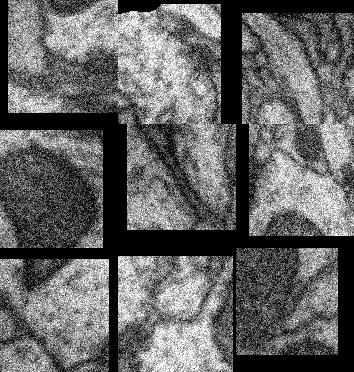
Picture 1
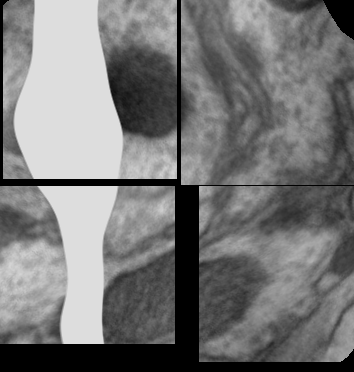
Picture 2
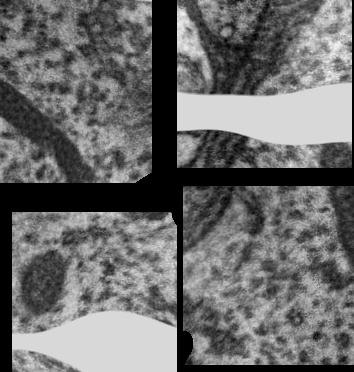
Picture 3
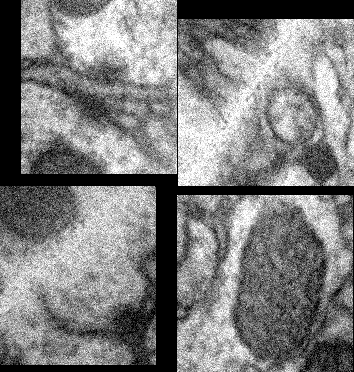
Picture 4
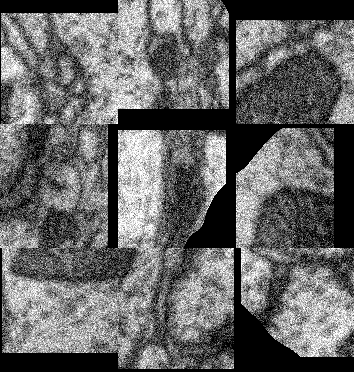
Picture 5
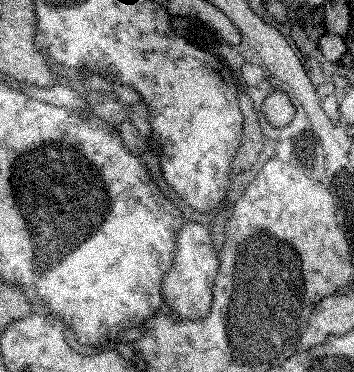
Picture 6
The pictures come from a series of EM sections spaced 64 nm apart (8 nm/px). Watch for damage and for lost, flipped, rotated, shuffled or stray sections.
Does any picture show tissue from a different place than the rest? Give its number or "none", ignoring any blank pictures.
3

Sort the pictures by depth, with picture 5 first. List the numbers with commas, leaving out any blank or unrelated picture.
5, 6, 1, 2, 4

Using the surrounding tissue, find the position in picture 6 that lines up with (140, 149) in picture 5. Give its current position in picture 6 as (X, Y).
(306, 207)

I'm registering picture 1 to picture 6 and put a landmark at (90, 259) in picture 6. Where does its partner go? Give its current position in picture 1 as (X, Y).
(80, 274)

